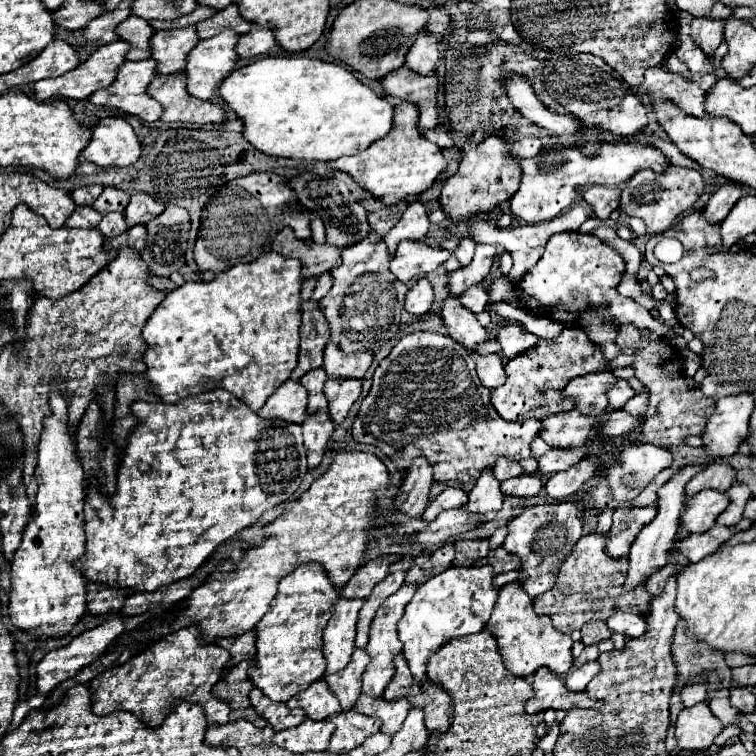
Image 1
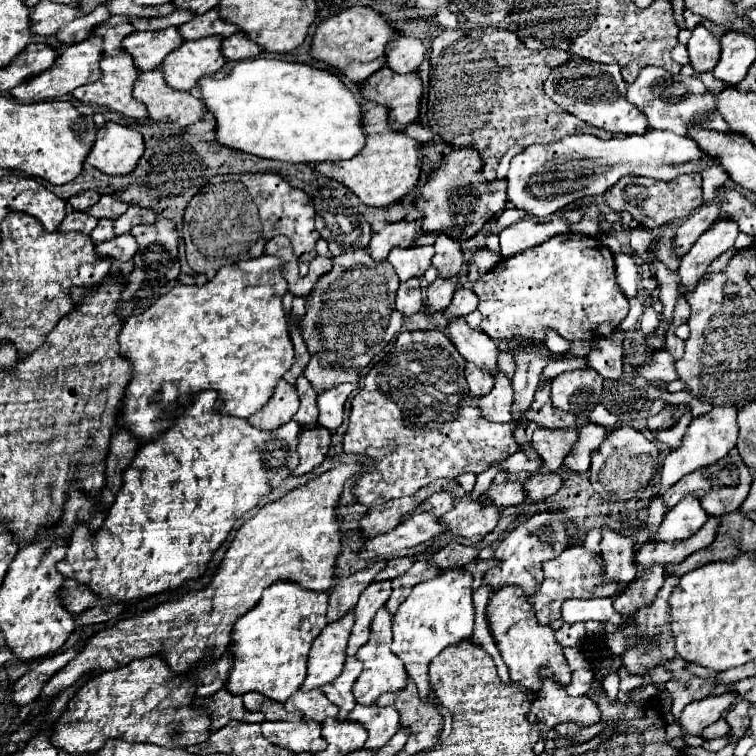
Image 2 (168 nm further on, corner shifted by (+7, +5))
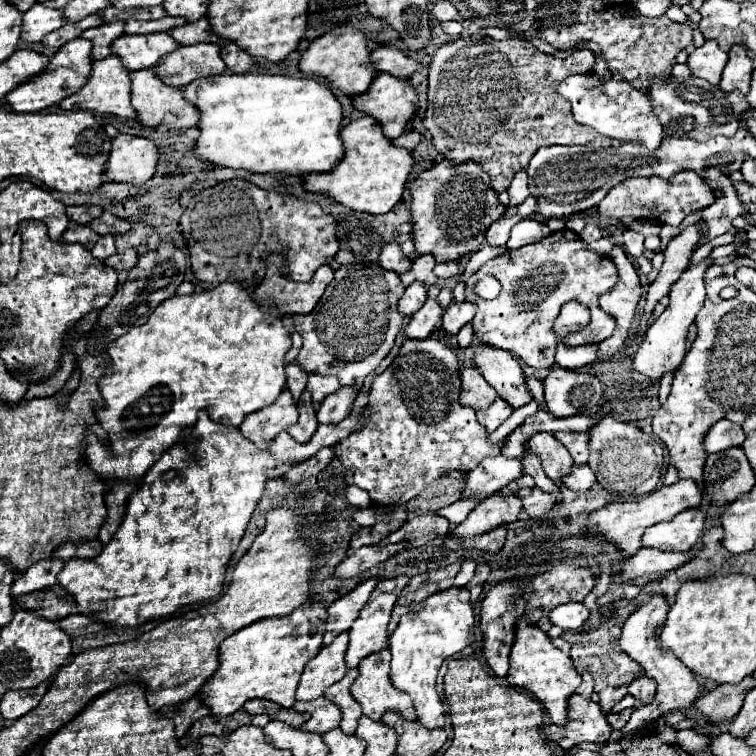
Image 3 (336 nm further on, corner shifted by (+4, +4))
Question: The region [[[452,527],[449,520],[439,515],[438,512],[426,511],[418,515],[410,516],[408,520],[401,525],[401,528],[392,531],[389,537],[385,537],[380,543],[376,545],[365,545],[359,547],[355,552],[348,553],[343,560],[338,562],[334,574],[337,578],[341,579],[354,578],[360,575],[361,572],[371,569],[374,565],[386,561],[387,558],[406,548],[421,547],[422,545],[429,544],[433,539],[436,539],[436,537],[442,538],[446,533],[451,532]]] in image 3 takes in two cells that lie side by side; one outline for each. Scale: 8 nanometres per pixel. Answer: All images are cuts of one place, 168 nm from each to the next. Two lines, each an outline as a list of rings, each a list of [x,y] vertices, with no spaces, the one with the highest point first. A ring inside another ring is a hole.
[[[434,511],[410,516],[401,528],[392,531],[389,537],[385,537],[380,543],[388,544],[398,541],[408,542],[408,548],[421,547],[429,544],[436,537],[442,538],[446,533],[451,532],[451,523],[448,519]]]
[[[406,541],[359,547],[357,551],[348,553],[343,560],[338,562],[334,574],[341,579],[354,578],[406,548],[408,548]]]

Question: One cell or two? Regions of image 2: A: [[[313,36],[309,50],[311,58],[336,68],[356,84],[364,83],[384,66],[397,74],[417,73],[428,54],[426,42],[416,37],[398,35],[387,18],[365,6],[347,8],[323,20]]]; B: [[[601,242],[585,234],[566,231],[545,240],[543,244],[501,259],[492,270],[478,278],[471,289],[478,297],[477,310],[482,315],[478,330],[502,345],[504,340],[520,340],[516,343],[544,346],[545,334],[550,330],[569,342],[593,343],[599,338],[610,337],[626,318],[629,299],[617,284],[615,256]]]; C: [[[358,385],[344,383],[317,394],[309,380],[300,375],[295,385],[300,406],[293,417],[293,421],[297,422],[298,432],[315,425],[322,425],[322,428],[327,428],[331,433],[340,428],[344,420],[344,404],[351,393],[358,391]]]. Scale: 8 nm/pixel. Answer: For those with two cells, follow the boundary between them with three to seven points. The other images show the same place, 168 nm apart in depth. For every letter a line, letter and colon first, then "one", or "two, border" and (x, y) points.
A: two, border (397, 35), (384, 48), (386, 65)
B: one
C: two, border (318, 394), (316, 397), (318, 412), (316, 421), (318, 424)

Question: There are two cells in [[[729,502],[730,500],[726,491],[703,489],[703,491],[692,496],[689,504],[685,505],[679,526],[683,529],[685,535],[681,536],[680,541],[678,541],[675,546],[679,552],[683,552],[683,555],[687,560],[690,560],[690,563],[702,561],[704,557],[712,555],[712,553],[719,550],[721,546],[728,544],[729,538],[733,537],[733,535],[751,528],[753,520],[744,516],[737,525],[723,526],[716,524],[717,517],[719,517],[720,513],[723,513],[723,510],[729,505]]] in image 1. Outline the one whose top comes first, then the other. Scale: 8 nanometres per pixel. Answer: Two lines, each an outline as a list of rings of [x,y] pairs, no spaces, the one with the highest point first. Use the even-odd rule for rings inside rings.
[[[703,489],[692,496],[680,518],[680,528],[685,534],[703,533],[716,525],[716,519],[729,505],[726,491]]]
[[[743,516],[737,525],[723,526],[716,524],[703,533],[685,534],[681,536],[680,541],[675,546],[679,552],[683,552],[690,563],[698,563],[704,557],[715,553],[724,544],[728,544],[729,538],[733,535],[750,529],[752,524],[752,519]]]

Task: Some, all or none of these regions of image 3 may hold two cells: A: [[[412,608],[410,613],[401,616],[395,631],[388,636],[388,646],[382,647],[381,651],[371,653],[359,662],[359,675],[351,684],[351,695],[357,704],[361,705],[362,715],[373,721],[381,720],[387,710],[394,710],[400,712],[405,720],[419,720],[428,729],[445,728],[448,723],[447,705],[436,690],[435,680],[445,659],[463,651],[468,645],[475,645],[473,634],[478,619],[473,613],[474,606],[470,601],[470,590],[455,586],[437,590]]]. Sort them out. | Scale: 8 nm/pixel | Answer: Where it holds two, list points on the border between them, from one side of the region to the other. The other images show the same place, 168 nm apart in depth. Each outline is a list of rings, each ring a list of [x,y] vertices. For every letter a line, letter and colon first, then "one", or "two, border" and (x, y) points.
A: two, border (388, 646), (391, 656), (389, 663), (390, 680), (410, 697), (416, 719)

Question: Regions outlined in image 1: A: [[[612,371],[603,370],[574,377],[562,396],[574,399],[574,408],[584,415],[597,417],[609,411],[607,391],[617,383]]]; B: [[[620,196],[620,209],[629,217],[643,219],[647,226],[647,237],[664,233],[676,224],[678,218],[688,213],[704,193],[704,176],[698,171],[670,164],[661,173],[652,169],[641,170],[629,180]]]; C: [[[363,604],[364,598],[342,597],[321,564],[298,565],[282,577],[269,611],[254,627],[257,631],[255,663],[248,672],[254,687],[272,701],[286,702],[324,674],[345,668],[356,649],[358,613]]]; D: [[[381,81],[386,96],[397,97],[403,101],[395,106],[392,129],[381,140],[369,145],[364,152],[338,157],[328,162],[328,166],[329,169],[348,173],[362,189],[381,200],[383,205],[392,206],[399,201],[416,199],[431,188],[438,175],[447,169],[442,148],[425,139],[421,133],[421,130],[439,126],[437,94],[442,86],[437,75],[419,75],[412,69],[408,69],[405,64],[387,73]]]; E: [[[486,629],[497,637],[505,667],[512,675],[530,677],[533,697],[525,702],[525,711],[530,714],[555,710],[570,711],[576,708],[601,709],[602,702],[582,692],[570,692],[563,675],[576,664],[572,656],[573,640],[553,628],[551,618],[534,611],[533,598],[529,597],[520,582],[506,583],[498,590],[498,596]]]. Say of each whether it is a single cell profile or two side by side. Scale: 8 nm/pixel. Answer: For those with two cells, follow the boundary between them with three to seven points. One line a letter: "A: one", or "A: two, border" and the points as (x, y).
A: one
B: one
C: two, border (339, 593), (331, 605), (330, 616), (322, 630), (322, 653), (325, 659), (325, 673)
D: two, border (403, 101), (409, 101), (418, 109), (417, 126), (420, 130)
E: two, border (562, 675), (552, 672), (545, 666), (541, 666), (530, 677)

